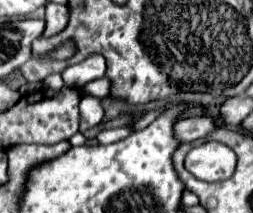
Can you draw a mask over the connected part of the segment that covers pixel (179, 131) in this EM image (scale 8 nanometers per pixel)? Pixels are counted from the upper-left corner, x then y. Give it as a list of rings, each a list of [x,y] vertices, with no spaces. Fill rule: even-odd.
[[[190,117],[190,119],[180,119],[174,123],[174,135],[176,135],[176,141],[190,143],[200,137],[206,137],[214,127],[216,123],[210,117]]]

